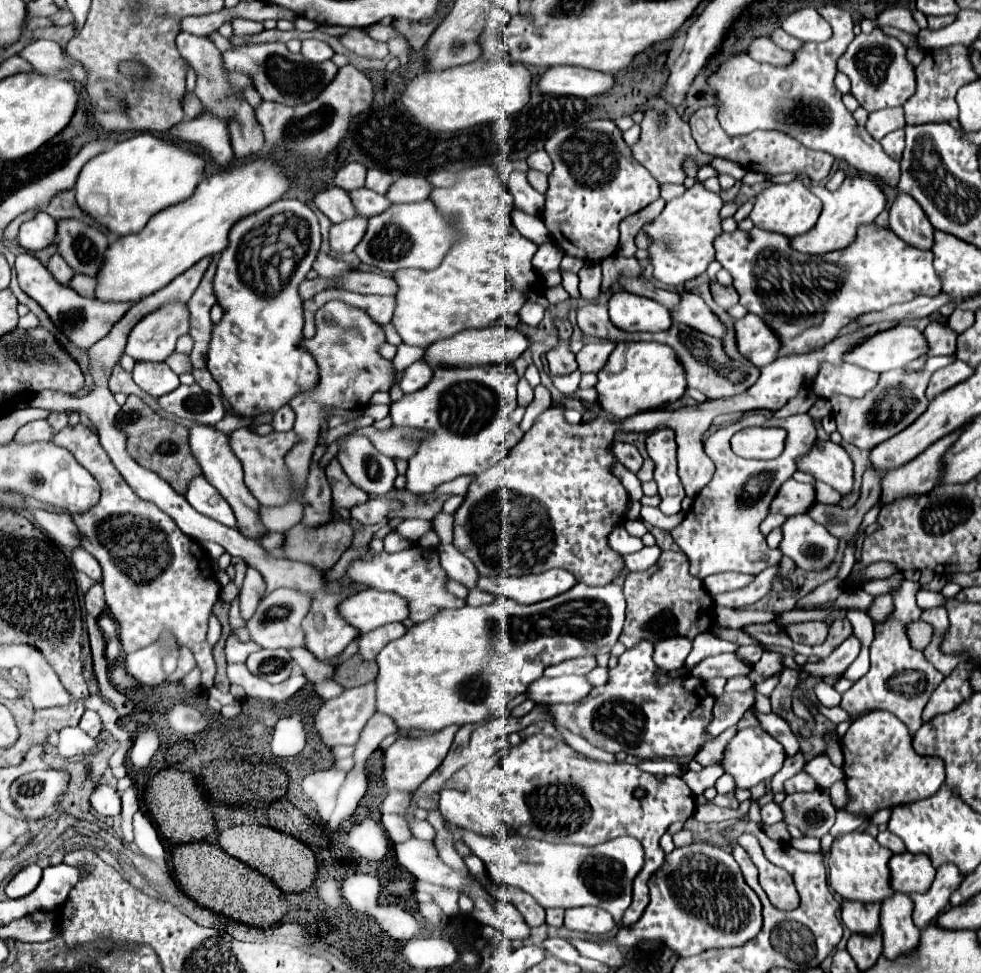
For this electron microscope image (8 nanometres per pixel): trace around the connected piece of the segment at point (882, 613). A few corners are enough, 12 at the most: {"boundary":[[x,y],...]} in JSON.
{"boundary":[[890,595],[876,597],[868,615],[874,621],[884,621],[892,611]]}

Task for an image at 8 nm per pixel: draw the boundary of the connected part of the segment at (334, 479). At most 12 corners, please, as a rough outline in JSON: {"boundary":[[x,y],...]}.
{"boundary":[[336,459],[326,467],[334,507],[352,509],[368,493],[350,483]]}

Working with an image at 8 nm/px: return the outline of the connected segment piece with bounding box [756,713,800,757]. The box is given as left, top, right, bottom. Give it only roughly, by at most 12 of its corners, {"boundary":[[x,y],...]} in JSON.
{"boundary":[[756,713],[764,731],[788,757],[800,751],[798,737],[780,715]]}

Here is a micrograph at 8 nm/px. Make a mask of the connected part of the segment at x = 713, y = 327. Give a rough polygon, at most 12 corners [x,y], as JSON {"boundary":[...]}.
{"boundary":[[682,293],[674,321],[722,339],[726,325],[694,293]]}

